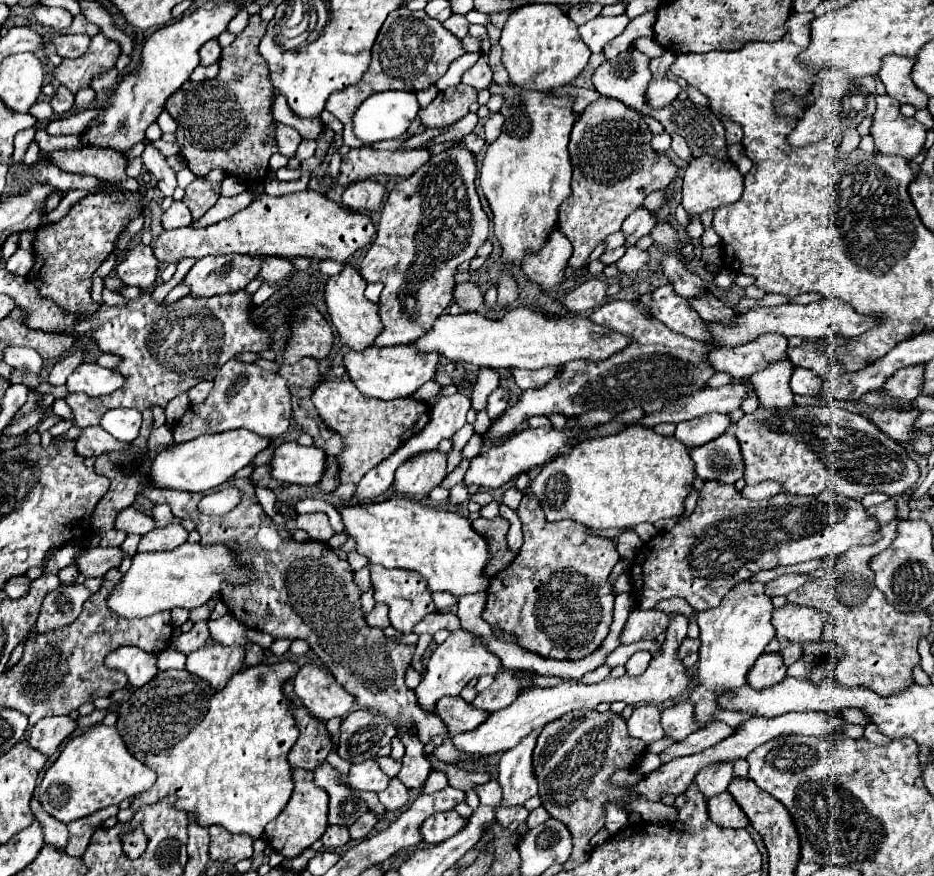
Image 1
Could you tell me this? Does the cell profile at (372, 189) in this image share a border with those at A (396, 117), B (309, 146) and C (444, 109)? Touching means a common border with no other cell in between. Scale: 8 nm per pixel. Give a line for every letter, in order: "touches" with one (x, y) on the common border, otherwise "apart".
A: apart
B: apart
C: apart

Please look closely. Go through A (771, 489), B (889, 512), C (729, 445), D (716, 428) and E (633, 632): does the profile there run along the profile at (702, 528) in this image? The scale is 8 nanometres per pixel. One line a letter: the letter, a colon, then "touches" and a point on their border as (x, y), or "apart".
A: touches (760, 499)
B: touches (872, 517)
C: touches (719, 482)
D: apart
E: touches (644, 609)

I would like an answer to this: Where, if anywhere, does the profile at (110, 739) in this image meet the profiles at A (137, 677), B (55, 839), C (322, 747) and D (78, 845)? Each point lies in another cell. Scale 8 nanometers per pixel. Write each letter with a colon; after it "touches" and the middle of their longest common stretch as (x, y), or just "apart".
A: apart
B: touches (48, 813)
C: apart
D: touches (86, 815)

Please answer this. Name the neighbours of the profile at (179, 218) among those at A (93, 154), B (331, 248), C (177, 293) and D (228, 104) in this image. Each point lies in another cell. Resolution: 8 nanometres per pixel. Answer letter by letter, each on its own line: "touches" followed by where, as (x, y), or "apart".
A: apart
B: touches (177, 228)
C: apart
D: touches (188, 209)

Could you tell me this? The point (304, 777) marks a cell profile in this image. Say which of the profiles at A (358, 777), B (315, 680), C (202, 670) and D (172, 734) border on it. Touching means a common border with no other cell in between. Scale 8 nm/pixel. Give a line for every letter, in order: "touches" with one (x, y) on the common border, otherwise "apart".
A: apart
B: apart
C: apart
D: touches (284, 805)

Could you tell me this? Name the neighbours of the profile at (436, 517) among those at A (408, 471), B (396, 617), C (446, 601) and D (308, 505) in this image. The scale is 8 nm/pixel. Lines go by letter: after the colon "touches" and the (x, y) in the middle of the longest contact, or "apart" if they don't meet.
A: touches (411, 497)
B: touches (405, 569)
C: touches (446, 591)
D: touches (340, 517)

